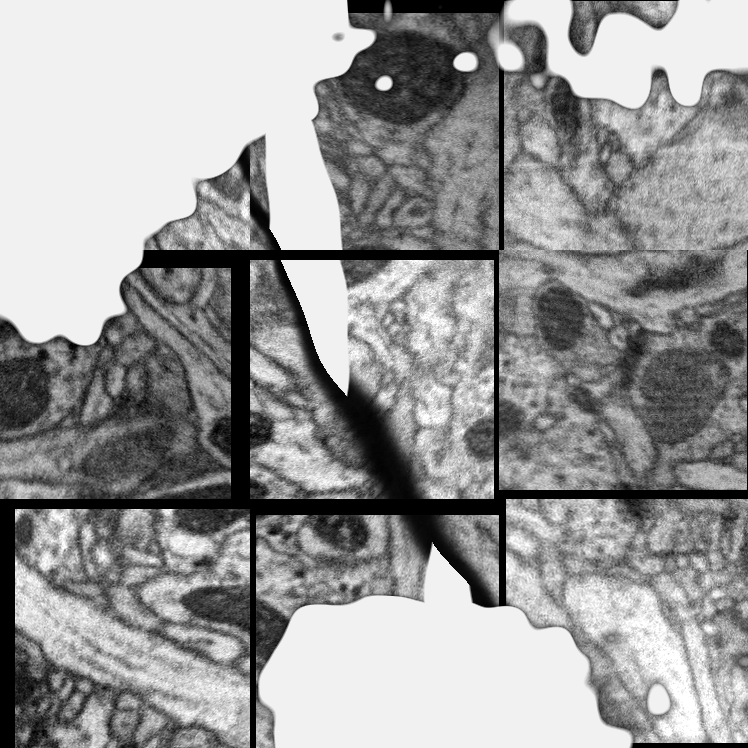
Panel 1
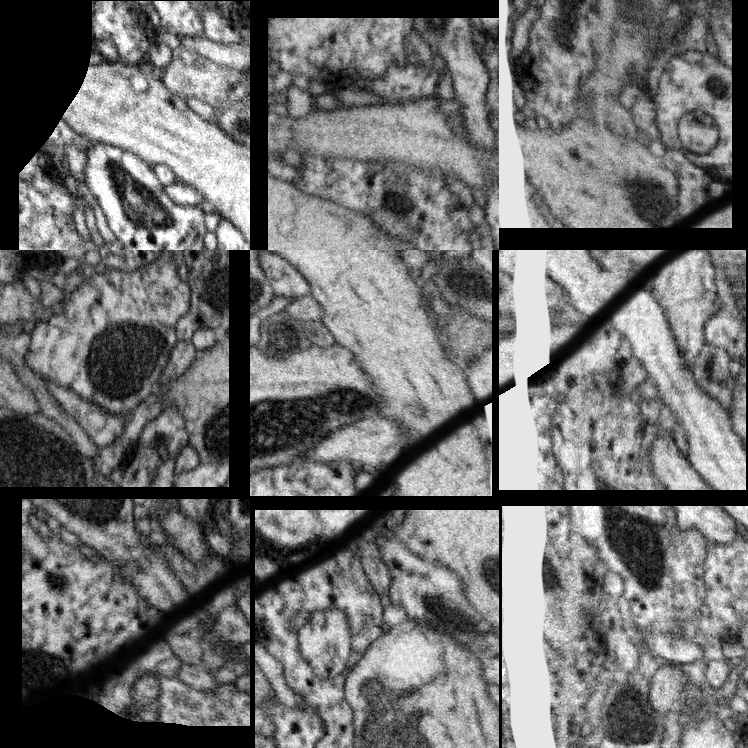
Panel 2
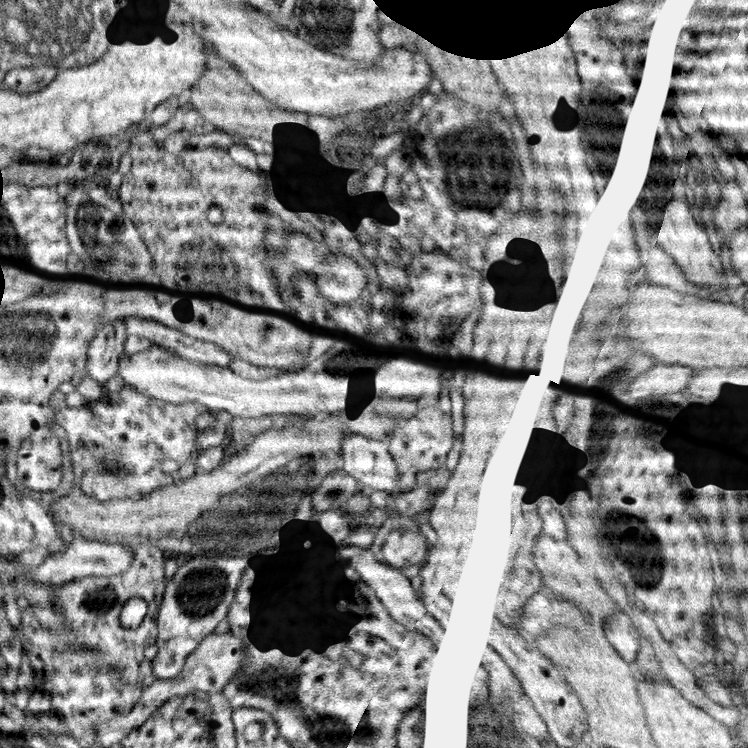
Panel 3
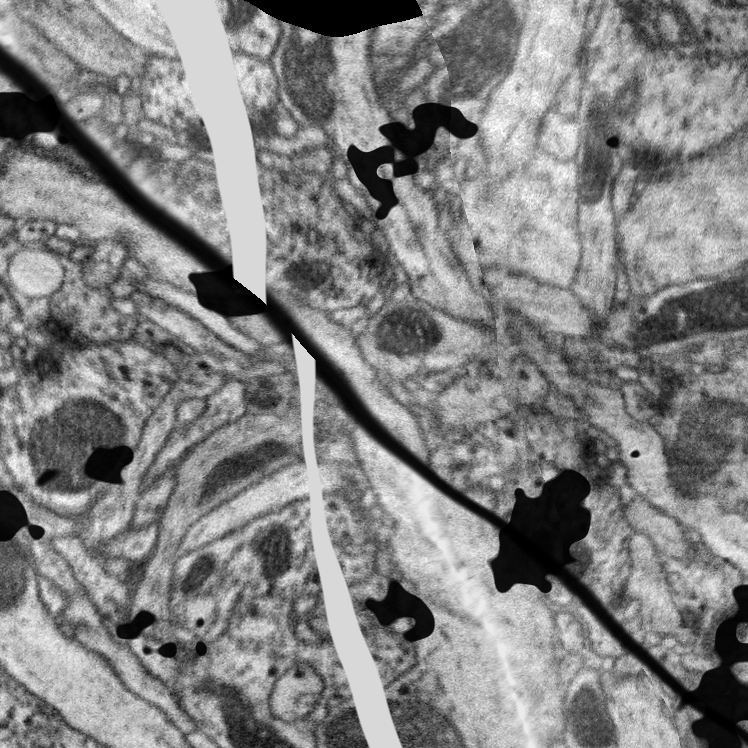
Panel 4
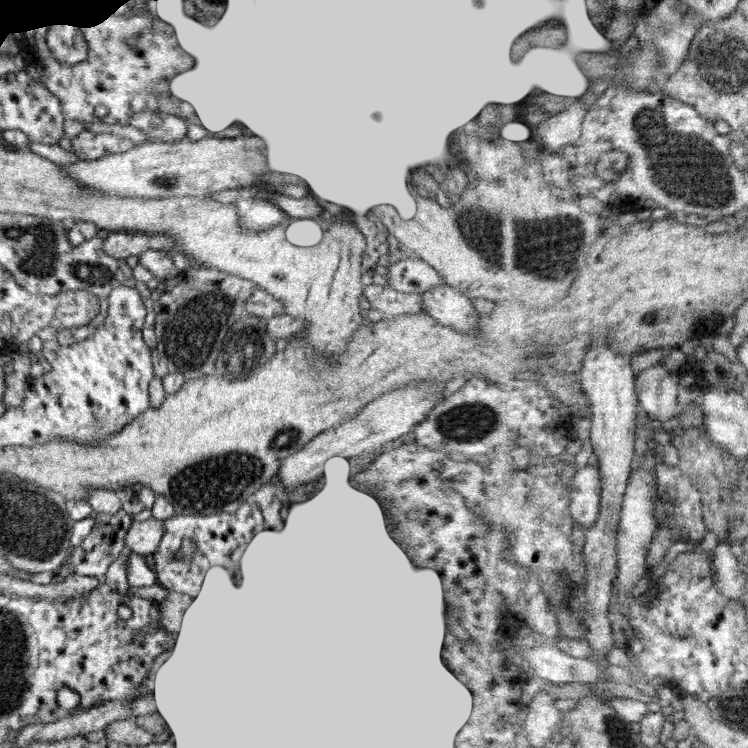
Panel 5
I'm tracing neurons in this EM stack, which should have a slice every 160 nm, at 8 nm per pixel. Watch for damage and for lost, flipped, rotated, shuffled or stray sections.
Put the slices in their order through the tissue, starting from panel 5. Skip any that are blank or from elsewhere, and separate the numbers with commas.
5, 2, 4, 1, 3

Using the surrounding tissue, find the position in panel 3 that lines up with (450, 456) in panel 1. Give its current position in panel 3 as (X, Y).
(583, 540)

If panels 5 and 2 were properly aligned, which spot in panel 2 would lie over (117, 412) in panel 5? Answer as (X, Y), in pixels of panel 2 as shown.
(141, 348)

